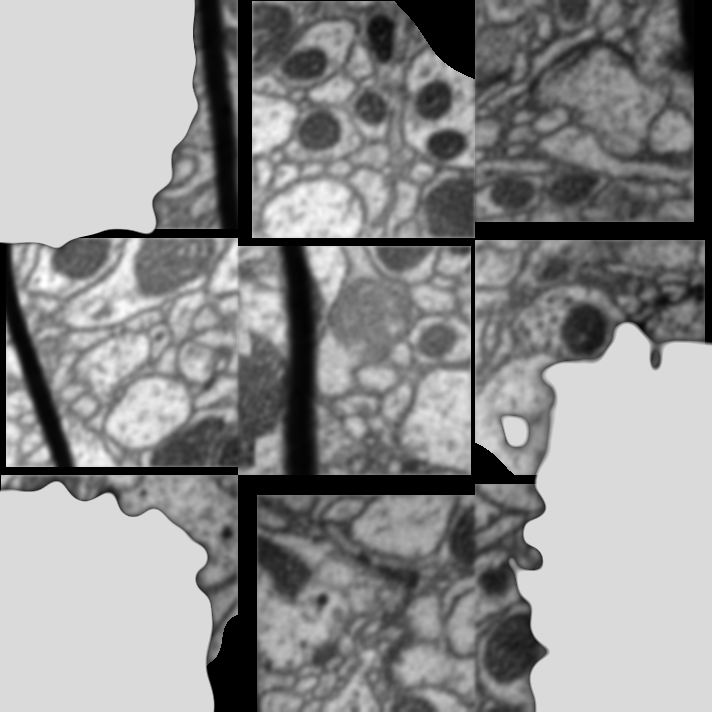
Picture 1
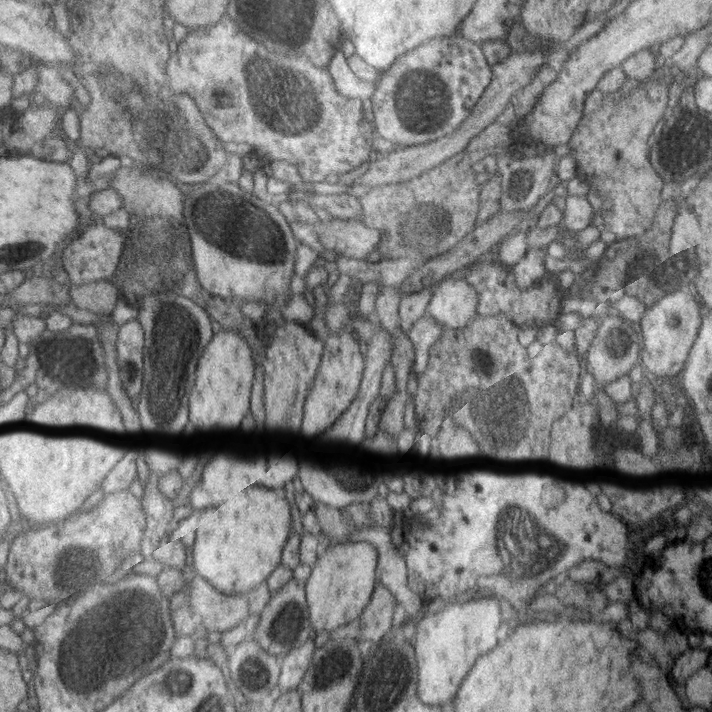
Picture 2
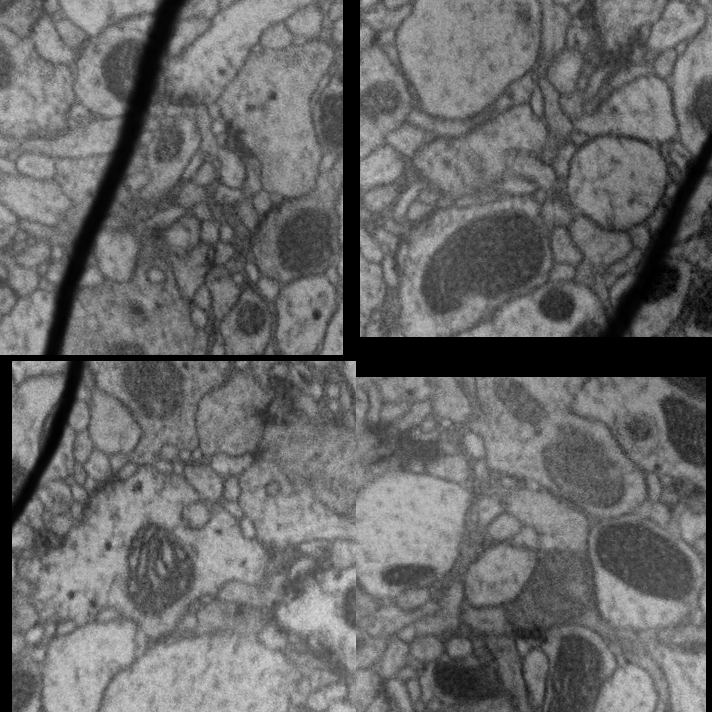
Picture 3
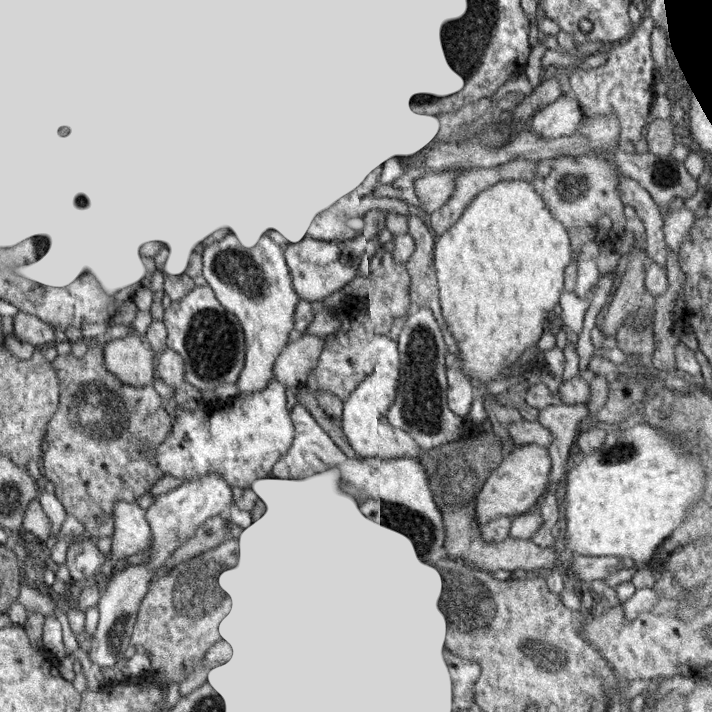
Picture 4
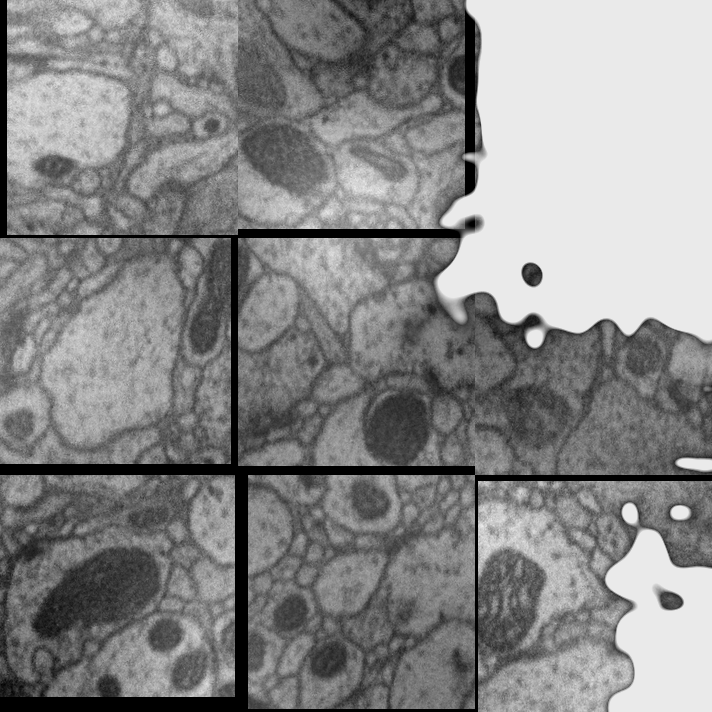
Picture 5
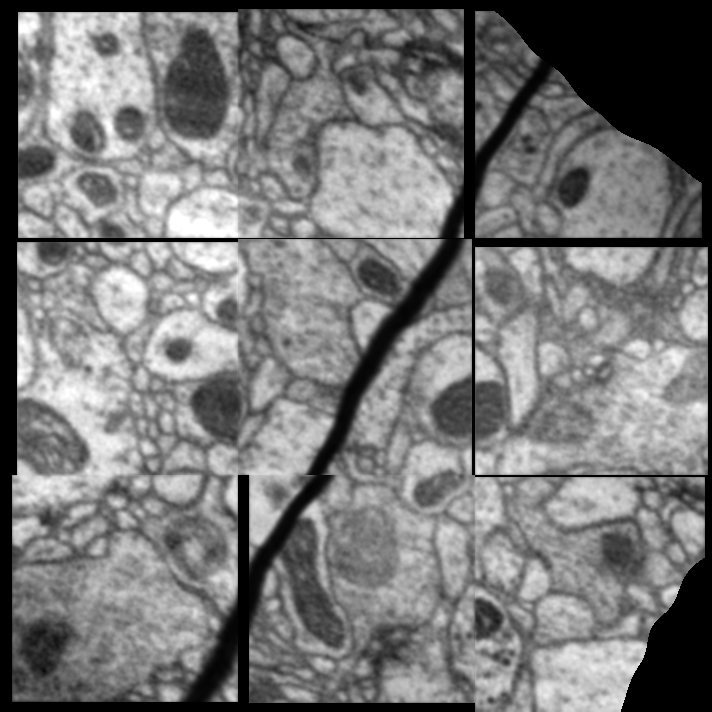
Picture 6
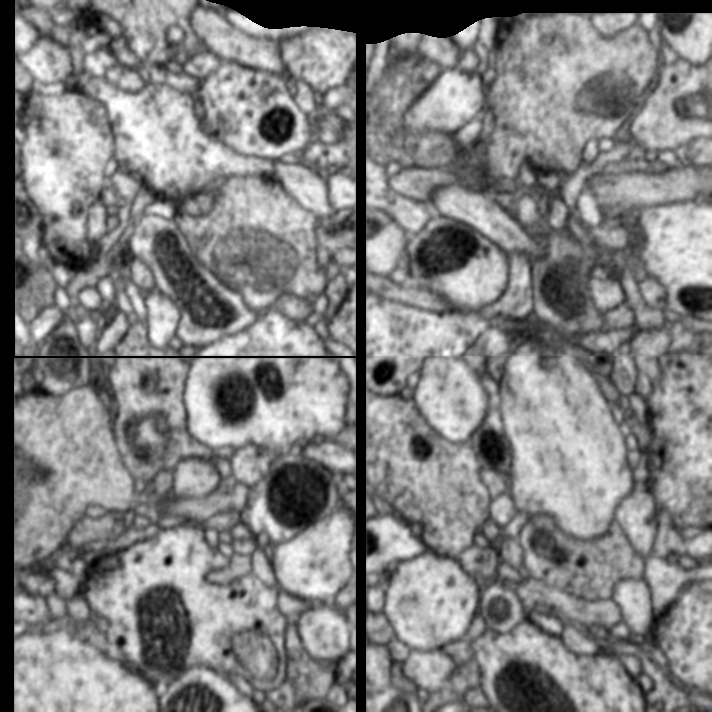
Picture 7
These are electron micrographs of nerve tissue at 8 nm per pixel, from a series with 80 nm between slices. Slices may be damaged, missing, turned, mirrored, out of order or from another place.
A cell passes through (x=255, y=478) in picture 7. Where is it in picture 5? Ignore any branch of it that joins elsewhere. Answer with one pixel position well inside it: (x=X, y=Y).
(x=446, y=413)

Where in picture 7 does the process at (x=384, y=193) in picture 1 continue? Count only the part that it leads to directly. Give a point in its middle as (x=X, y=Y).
(x=427, y=669)

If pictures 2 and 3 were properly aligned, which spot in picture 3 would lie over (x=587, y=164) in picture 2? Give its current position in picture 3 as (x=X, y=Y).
(x=251, y=123)

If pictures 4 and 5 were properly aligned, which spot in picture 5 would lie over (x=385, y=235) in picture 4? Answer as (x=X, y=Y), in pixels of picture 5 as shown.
(x=209, y=441)

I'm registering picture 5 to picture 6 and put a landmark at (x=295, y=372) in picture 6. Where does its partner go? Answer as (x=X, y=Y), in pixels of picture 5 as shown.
(x=325, y=369)

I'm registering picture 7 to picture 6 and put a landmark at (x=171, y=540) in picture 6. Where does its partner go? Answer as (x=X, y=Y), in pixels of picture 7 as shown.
(x=139, y=459)

